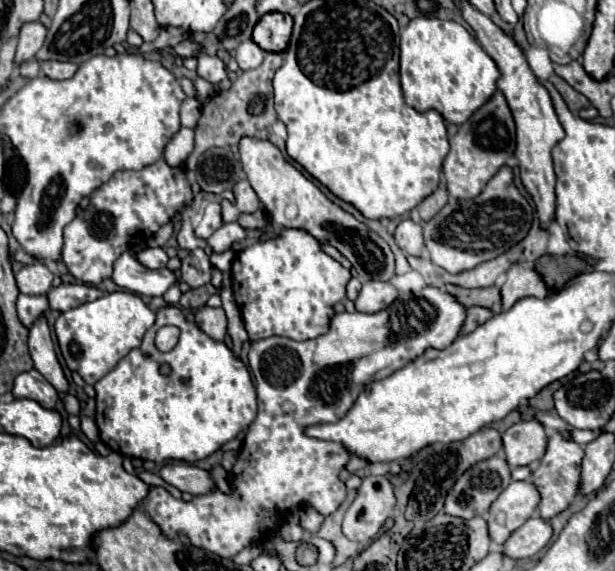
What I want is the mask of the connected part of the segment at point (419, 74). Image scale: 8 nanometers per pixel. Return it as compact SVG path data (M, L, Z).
M414 18L400 36L400 82L404 100L418 112L436 110L446 122L464 124L496 90L500 70L458 22Z

